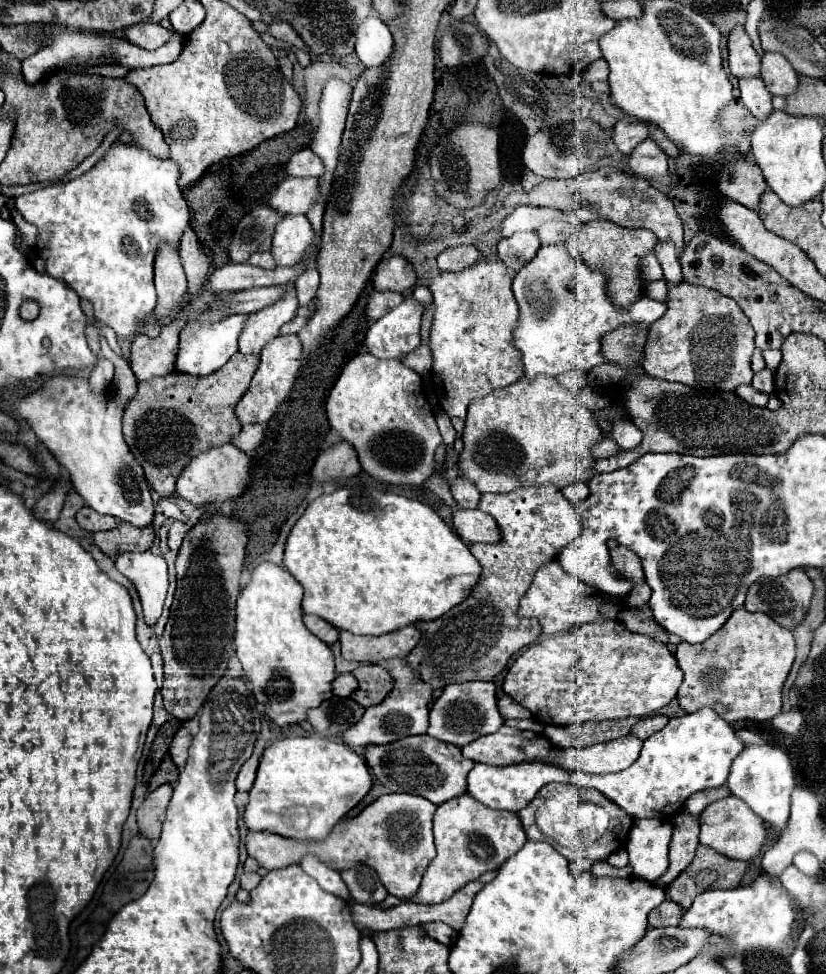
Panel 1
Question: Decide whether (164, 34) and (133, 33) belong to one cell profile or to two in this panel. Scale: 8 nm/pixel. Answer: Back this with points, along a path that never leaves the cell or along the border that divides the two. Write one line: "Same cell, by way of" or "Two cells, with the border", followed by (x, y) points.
Same cell, by way of (151, 39)

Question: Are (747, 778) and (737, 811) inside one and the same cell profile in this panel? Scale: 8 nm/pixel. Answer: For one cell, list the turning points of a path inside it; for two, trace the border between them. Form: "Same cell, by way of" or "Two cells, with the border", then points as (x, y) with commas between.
Two cells, with the border (731, 794), (738, 797), (738, 799), (742, 799), (769, 827)

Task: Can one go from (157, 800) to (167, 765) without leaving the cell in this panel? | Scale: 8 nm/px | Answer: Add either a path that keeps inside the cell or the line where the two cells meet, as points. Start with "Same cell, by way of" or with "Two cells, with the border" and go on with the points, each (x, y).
Two cells, with the border (149, 792), (155, 791), (156, 789), (158, 789), (158, 787), (161, 787), (165, 784), (173, 786)

